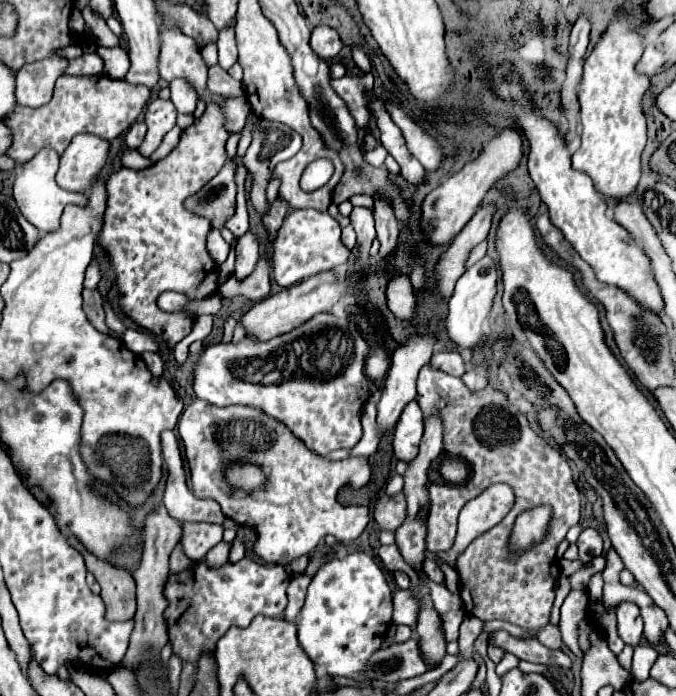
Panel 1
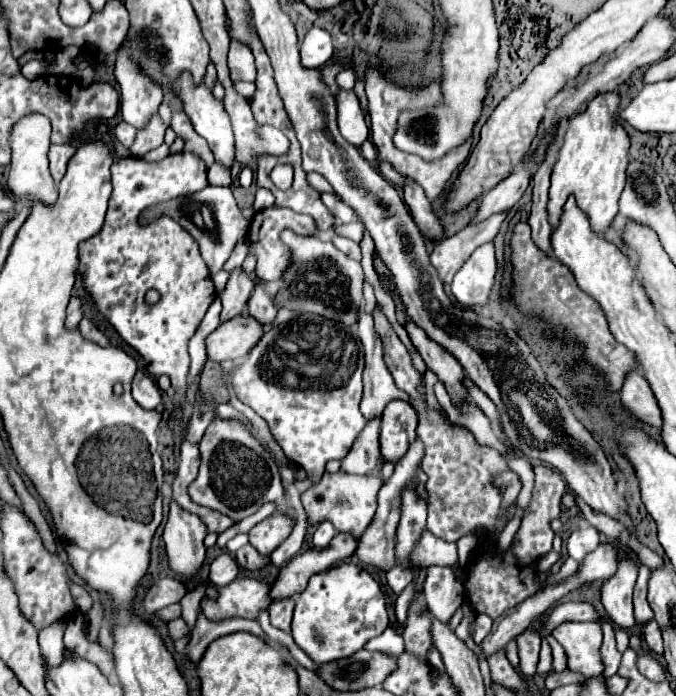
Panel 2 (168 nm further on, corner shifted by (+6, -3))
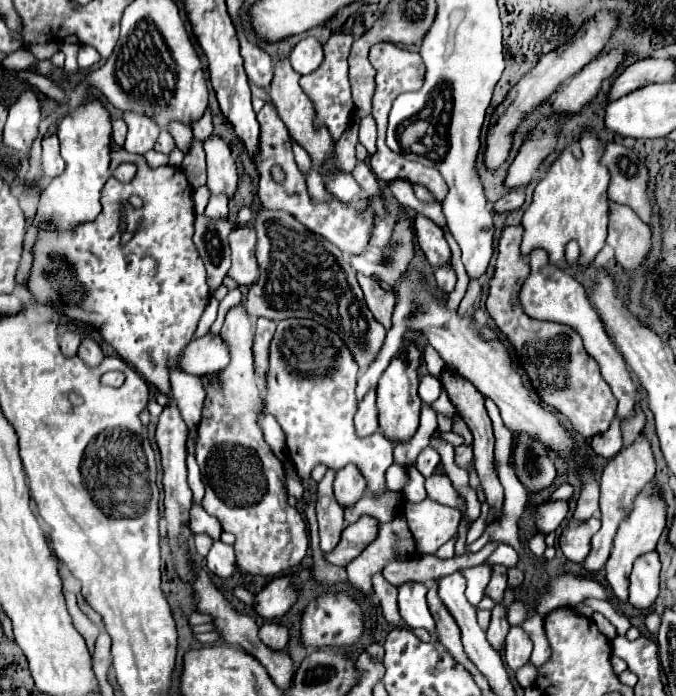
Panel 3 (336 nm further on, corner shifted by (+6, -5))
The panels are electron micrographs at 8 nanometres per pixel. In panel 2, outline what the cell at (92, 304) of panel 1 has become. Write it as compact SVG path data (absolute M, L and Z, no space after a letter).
M83 318L83 320L79 322L79 332L81 332L81 336L83 336L85 340L89 340L89 342L95 342L95 344L99 344L99 346L109 346L109 340L105 338L105 334L99 332L89 318Z

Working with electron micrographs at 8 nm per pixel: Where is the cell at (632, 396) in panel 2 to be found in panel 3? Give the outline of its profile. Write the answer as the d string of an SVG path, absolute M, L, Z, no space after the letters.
M531 250L529 254L529 264L531 264L531 274L529 278L525 280L523 288L521 288L521 294L519 294L519 300L525 308L525 312L537 320L553 320L553 322L559 322L559 324L567 324L567 326L573 326L581 338L583 338L583 344L585 344L585 350L589 352L589 356L593 356L601 368L601 374L605 378L605 382L611 386L619 406L617 406L617 416L615 420L611 422L609 430L603 432L603 434L597 434L593 440L591 440L591 448L599 454L599 456L605 456L605 458L613 458L621 448L623 448L623 436L621 436L621 422L627 420L629 416L633 418L637 412L635 412L635 404L639 402L639 392L637 392L637 382L633 380L633 374L629 372L623 356L617 352L617 348L613 346L613 342L609 340L609 336L605 334L603 330L603 324L599 322L599 314L595 312L595 308L591 306L587 294L585 294L585 288L581 282L577 282L573 278L571 272L567 270L561 270L557 268L555 264L549 262L549 256L545 250Z

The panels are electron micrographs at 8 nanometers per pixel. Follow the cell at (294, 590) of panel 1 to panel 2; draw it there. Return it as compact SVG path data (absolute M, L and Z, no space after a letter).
M293 598L273 602L273 604L269 606L271 626L289 632L289 628L291 628L291 618L293 618L293 608L295 608L295 600L293 600Z

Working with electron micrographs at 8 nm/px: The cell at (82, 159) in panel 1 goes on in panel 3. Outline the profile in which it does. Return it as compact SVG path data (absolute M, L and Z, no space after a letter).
M45 136L43 138L43 172L45 180L51 180L59 176L65 170L65 162L59 154L59 138L57 136Z

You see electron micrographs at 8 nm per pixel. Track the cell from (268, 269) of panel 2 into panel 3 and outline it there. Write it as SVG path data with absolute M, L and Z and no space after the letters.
M253 224L237 226L233 234L229 236L231 240L231 270L229 276L237 284L251 286L257 280L259 274L259 264L255 256L255 244L257 244L257 232Z

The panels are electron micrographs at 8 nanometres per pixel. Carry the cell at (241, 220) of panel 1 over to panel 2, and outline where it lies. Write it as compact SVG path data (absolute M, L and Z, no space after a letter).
M213 164L207 172L207 180L213 186L231 186L231 170L221 164Z

